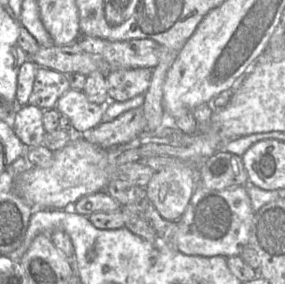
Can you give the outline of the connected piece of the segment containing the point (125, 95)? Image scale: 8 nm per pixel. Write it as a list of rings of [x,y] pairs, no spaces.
[[[119,68],[107,75],[109,101],[124,102],[145,94],[152,78],[151,68]]]

